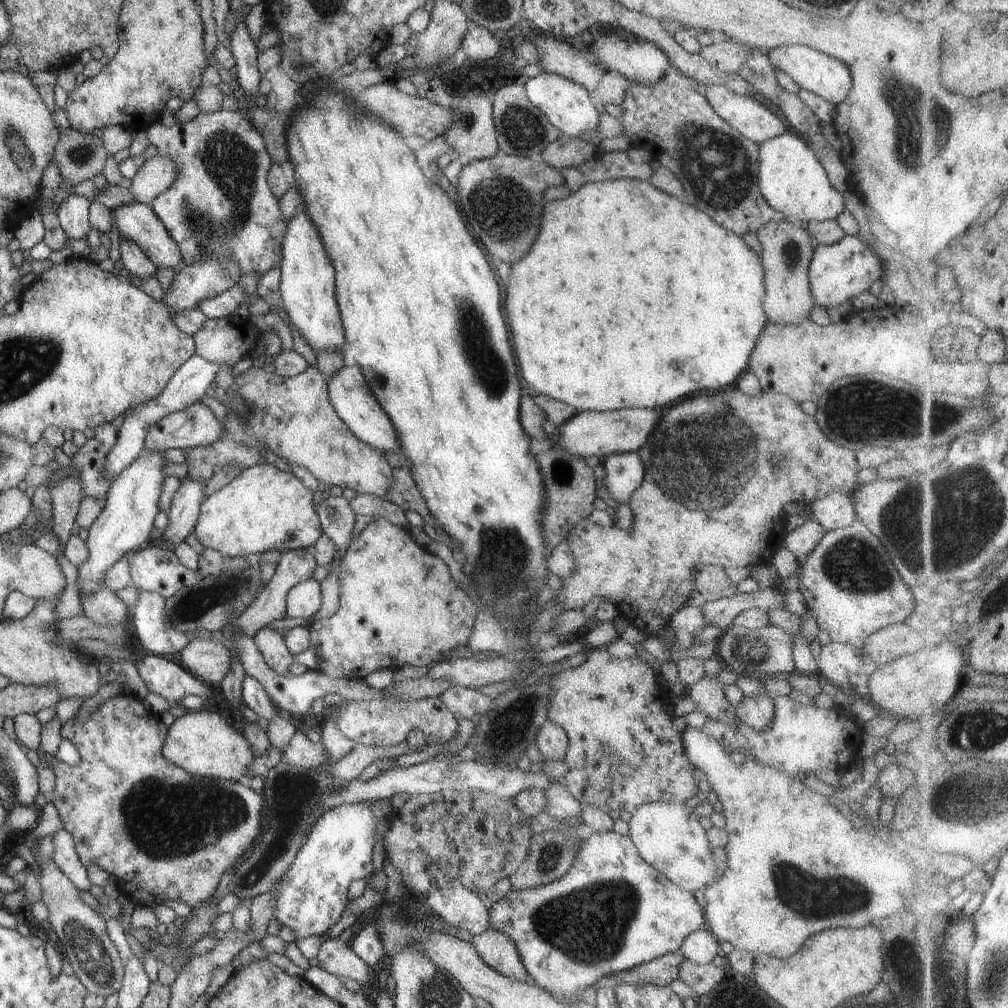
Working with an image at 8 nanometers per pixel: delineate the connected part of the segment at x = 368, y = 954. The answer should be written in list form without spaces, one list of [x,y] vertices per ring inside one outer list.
[[[373,923],[365,924],[357,934],[353,934],[349,940],[349,945],[355,956],[360,958],[369,968],[375,964],[381,965],[385,960],[379,932]]]

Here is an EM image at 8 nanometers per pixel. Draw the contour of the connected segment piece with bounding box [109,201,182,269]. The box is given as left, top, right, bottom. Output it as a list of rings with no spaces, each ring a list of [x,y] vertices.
[[[135,201],[131,202],[131,204],[121,204],[121,206],[117,206],[117,208],[113,208],[110,211],[110,224],[116,226],[119,237],[137,244],[139,250],[151,260],[156,268],[171,269],[182,265],[181,252],[179,252],[177,244],[171,240],[169,233],[165,230],[157,216],[154,215],[150,205]]]

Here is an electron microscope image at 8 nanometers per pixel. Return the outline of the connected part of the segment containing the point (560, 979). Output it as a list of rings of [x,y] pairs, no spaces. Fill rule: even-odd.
[[[613,830],[592,832],[587,839],[582,840],[576,849],[573,864],[567,868],[565,874],[561,874],[561,876],[549,881],[547,884],[533,888],[525,888],[523,890],[511,889],[497,902],[488,904],[488,911],[489,918],[487,920],[489,920],[489,928],[492,928],[495,932],[506,934],[509,940],[515,944],[517,954],[523,963],[523,968],[527,971],[530,981],[534,982],[539,988],[543,988],[545,992],[549,992],[549,996],[553,996],[553,1000],[571,1002],[571,1004],[577,1004],[577,1002],[585,998],[590,998],[593,992],[592,985],[595,985],[606,975],[616,975],[617,972],[623,972],[623,970],[627,970],[632,966],[649,962],[649,960],[663,954],[675,952],[681,946],[685,936],[689,936],[691,932],[695,932],[699,928],[706,928],[704,912],[695,901],[693,894],[683,888],[679,888],[665,875],[662,875],[661,872],[647,864],[639,856],[635,845],[631,842],[628,835],[620,835]]]

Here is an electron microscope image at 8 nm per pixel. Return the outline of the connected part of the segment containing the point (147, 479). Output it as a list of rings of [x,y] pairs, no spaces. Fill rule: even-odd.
[[[143,450],[129,466],[123,468],[123,472],[119,472],[117,478],[113,479],[101,512],[88,528],[85,548],[89,554],[85,562],[76,567],[78,576],[75,588],[81,599],[83,594],[89,596],[102,587],[103,576],[109,566],[113,566],[125,554],[149,543],[149,530],[158,511],[158,498],[164,478],[161,468],[165,462],[162,450]]]

